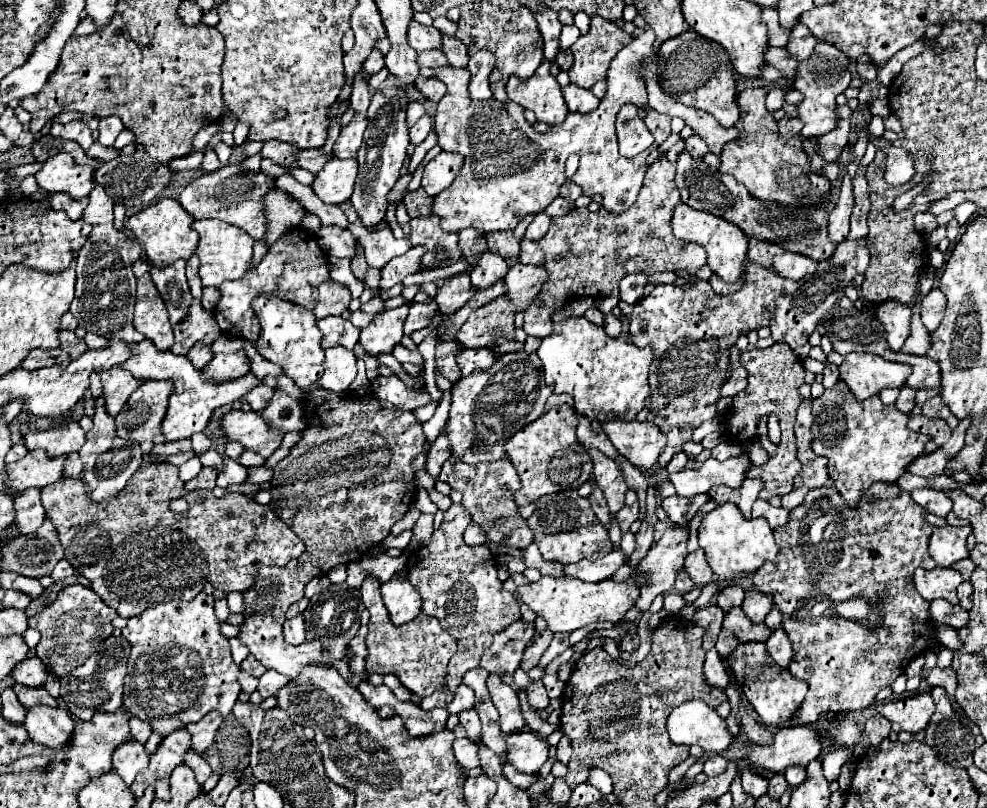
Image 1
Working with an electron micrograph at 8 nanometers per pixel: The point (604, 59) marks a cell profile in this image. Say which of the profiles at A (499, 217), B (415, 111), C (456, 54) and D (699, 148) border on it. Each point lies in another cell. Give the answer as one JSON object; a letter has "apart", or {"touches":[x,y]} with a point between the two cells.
{"A":{"touches":[614,56]},"B":"apart","C":"apart","D":"apart"}

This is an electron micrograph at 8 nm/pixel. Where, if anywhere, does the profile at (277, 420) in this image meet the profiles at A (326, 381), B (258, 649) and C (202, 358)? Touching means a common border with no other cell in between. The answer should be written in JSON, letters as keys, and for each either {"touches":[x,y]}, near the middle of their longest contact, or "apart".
{"A":"apart","B":{"touches":[296,400]},"C":"apart"}

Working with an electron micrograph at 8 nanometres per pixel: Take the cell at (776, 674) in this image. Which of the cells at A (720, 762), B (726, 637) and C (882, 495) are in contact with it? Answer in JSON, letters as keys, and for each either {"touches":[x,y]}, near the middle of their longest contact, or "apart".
{"A":"apart","B":{"touches":[733,651]},"C":{"touches":[805,694]}}

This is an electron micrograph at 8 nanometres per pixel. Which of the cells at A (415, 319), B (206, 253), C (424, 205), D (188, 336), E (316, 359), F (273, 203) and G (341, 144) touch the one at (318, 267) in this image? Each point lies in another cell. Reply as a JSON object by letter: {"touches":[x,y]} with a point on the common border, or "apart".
{"A":"apart","B":{"touches":[234,279]},"C":"apart","D":{"touches":[216,323]},"E":{"touches":[274,296]},"F":{"touches":[282,234]},"G":"apart"}

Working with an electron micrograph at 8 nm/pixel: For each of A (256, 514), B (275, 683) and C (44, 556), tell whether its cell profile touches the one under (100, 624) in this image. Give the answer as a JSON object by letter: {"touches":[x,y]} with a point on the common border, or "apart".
{"A":{"touches":[103,600]},"B":"apart","C":"apart"}

